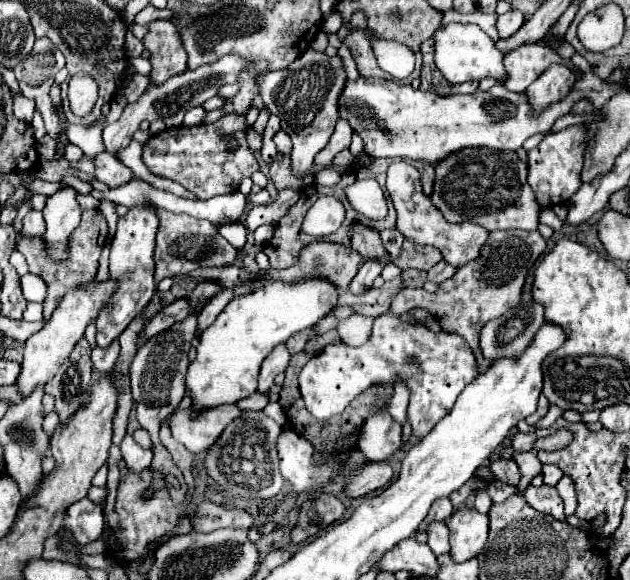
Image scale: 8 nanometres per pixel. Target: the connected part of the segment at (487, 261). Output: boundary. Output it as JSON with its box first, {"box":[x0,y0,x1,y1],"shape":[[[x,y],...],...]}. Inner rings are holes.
{"box":[390,230,546,372],"shape":[[[494,230],[490,232],[486,244],[480,250],[480,258],[468,262],[466,266],[458,268],[454,278],[440,284],[440,290],[430,294],[426,290],[400,290],[398,296],[394,296],[390,304],[390,314],[402,316],[404,312],[412,308],[424,308],[432,312],[440,328],[444,332],[460,334],[468,346],[474,350],[474,356],[478,360],[478,370],[486,372],[490,366],[490,360],[486,360],[478,346],[478,336],[482,326],[488,320],[494,320],[508,312],[510,308],[518,306],[520,292],[524,286],[524,278],[536,258],[546,250],[546,240],[538,230],[534,232],[522,232],[522,230]]]}

